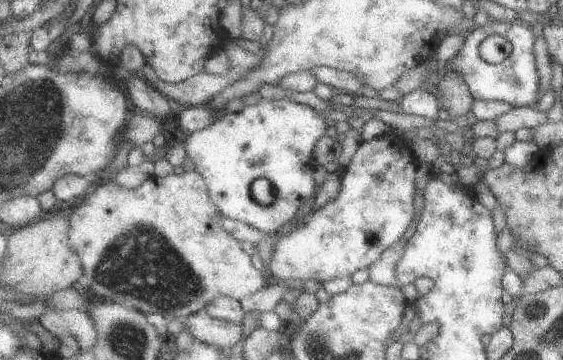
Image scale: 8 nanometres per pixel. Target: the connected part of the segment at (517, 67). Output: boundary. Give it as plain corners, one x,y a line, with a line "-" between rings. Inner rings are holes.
490,18
481,27
474,27
464,36
465,43
457,55
454,55
447,63
440,65
439,77
443,77
445,65
448,69
460,73
460,78
468,87
473,99
502,101
512,106
536,108
539,97
539,77
534,57
535,38
532,25
524,24
520,20
496,21
-
489,36
504,36
512,44
512,53
502,61
492,65
486,63
479,56
479,45

